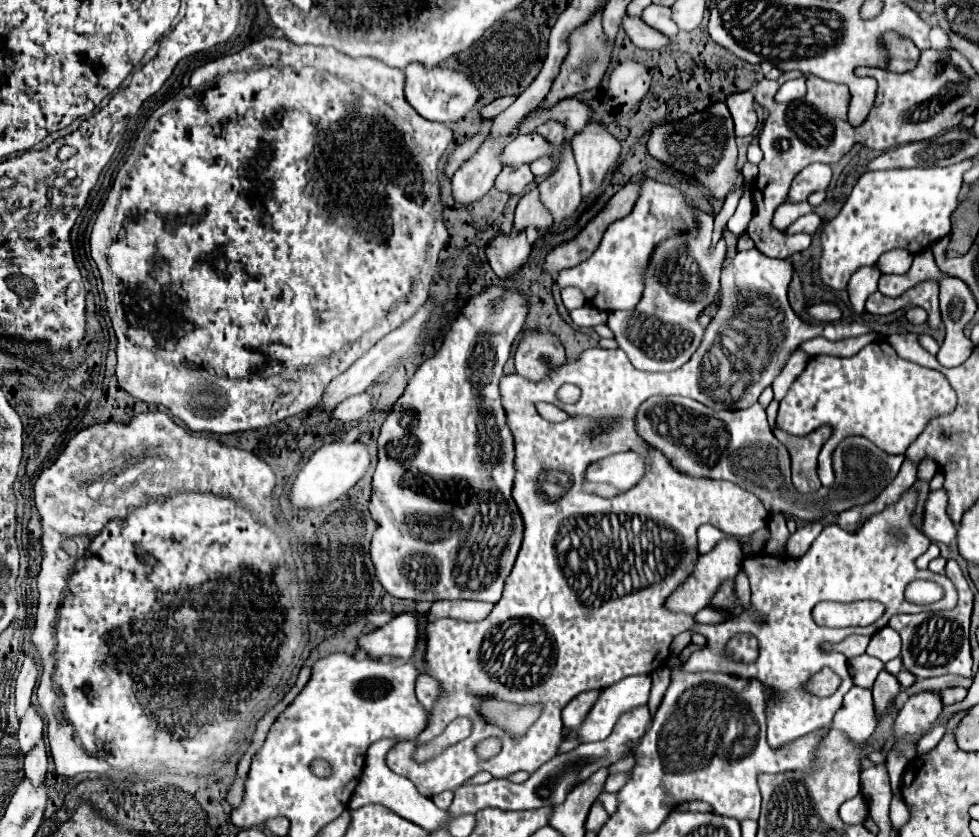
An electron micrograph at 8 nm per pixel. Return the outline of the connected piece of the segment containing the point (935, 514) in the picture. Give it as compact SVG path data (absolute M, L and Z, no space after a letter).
M938 489L932 491L924 503L924 519L922 519L922 531L926 537L930 537L936 543L950 545L956 539L956 527L950 521L946 513L946 491Z

